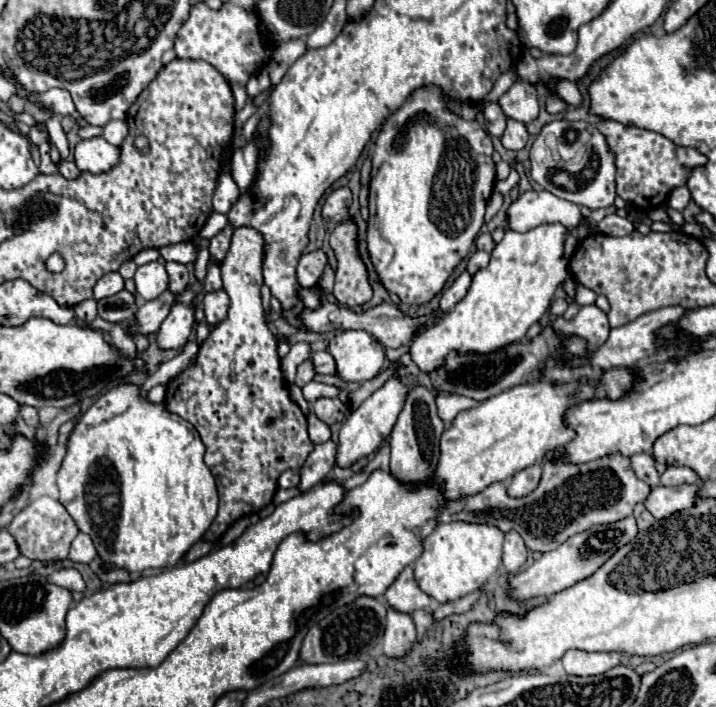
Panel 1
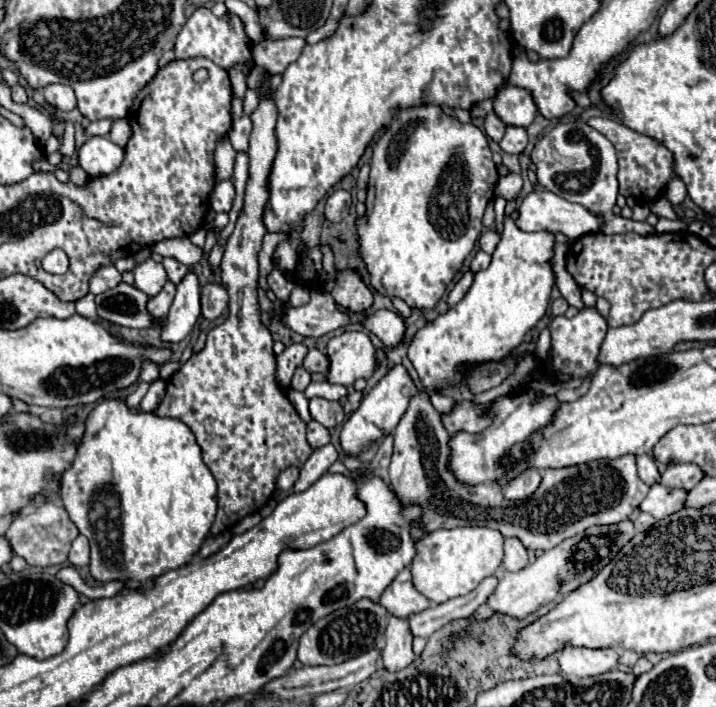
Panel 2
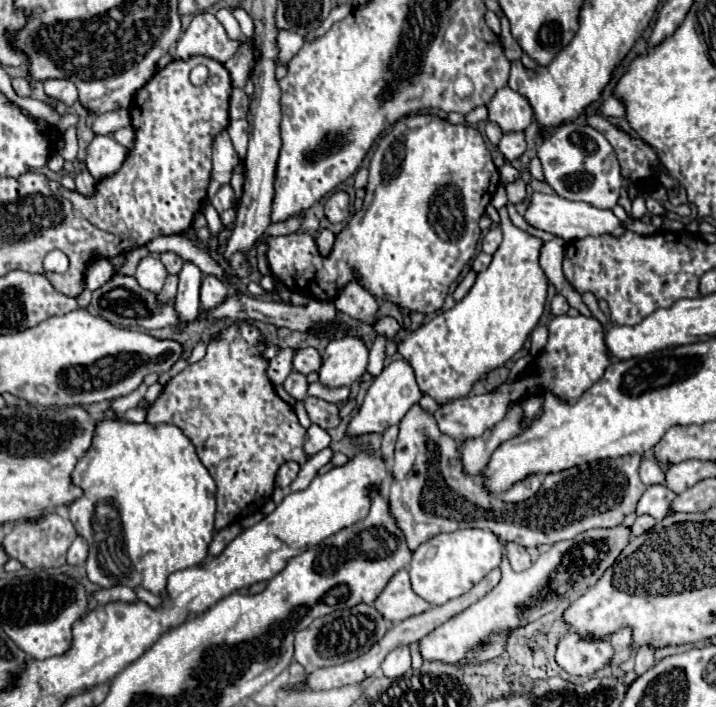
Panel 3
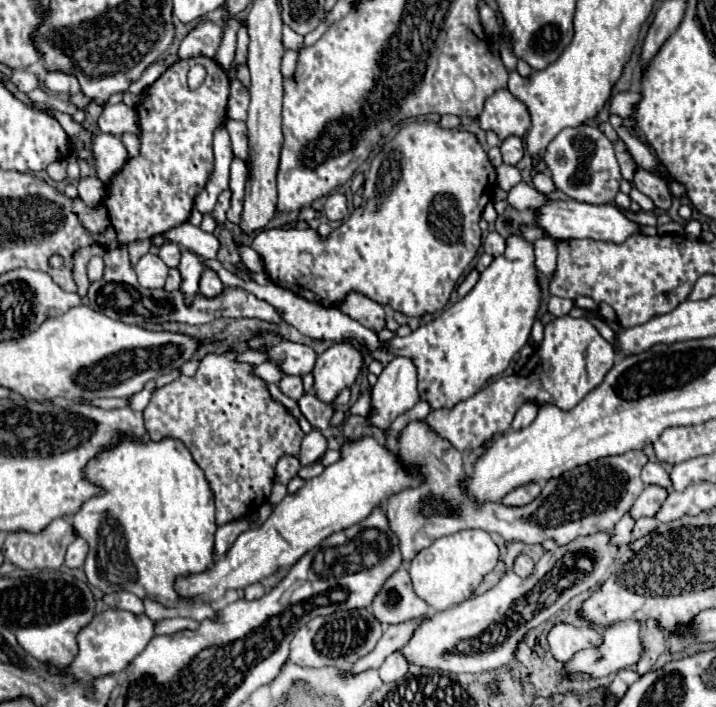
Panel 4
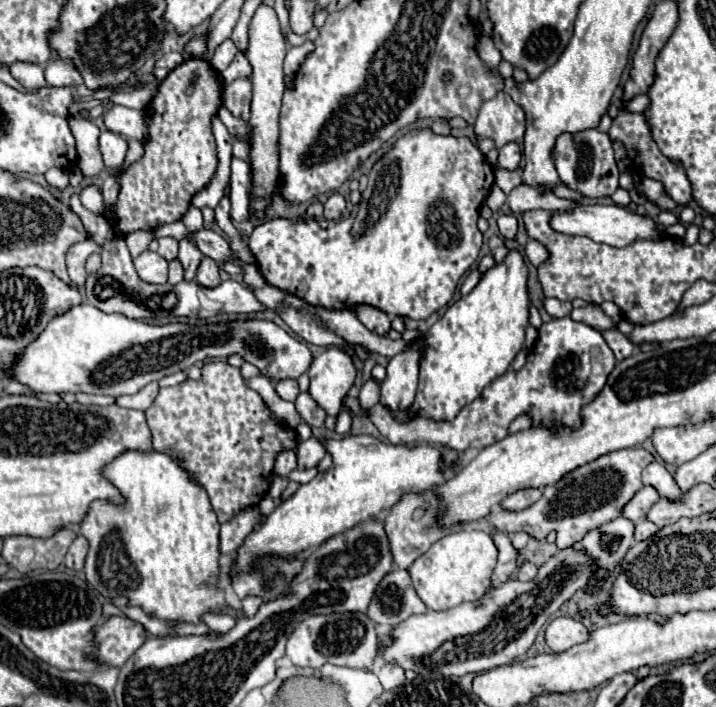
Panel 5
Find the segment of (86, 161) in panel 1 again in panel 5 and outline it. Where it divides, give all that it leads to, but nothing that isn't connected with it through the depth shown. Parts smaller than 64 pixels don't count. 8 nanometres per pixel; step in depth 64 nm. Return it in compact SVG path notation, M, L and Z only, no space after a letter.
M102 132L98 146L100 146L100 154L102 154L102 160L104 160L106 172L116 174L118 168L122 166L124 158L126 158L126 150L128 150L126 138L116 136L114 132Z

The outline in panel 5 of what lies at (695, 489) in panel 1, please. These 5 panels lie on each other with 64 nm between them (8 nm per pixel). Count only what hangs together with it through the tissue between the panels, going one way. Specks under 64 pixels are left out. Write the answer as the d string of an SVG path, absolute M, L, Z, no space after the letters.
M644 486L626 506L624 506L624 516L626 518L630 518L632 522L638 522L638 520L642 520L646 514L648 514L648 510L660 500L662 496L658 494L658 490L656 488L652 488L652 486Z

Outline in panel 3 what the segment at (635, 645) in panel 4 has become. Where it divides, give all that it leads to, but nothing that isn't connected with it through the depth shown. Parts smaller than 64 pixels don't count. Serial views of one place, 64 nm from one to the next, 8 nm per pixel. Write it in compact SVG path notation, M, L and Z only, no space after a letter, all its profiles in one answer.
M622 628L620 632L612 634L608 640L610 640L610 644L616 648L616 654L614 654L614 658L612 658L612 664L618 666L620 662L628 660L630 648L632 648L632 632L628 632L628 628Z

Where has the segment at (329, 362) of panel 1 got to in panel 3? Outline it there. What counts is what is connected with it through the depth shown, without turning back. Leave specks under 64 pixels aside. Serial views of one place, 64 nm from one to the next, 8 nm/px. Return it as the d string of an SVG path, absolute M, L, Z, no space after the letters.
M302 348L294 356L294 370L296 372L310 374L310 372L318 372L320 366L322 366L322 356L316 348Z

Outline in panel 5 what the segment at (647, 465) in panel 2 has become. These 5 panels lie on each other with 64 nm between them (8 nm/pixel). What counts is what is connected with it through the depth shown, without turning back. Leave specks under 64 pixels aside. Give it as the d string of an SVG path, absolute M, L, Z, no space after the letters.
M658 460L650 462L650 464L644 468L644 472L642 472L642 482L654 486L654 488L660 492L660 496L664 496L664 498L678 500L678 498L682 496L680 488L676 488L676 482L672 480L672 474L670 474L670 472L664 468L664 464L658 462Z

